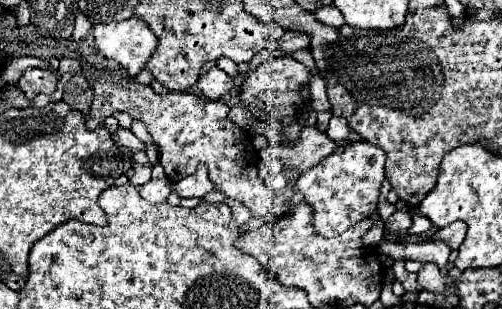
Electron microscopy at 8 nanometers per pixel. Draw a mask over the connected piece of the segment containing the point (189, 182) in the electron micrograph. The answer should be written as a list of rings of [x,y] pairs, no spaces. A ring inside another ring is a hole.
[[[198,168],[196,174],[178,180],[178,182],[172,186],[172,190],[176,190],[182,198],[192,198],[192,196],[194,196],[194,198],[202,198],[204,194],[214,192],[216,186],[214,186],[214,182],[208,178],[208,172],[206,172],[204,168]]]

